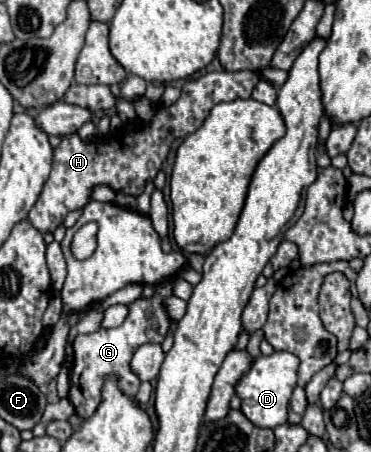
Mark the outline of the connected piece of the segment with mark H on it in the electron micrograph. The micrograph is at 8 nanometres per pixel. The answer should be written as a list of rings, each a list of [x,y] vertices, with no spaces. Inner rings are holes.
[[[250,70],[210,72],[188,80],[182,86],[182,94],[178,102],[174,102],[168,108],[158,108],[152,120],[152,128],[146,124],[138,124],[130,128],[126,134],[112,136],[108,140],[94,140],[94,142],[82,142],[78,134],[64,136],[60,146],[54,148],[52,172],[34,208],[28,212],[28,220],[40,232],[52,232],[58,224],[64,222],[68,212],[84,208],[90,202],[90,192],[96,184],[108,184],[116,192],[140,196],[144,192],[146,180],[156,178],[158,170],[162,168],[162,162],[166,160],[174,138],[182,138],[198,130],[198,126],[202,126],[202,118],[206,118],[206,114],[210,112],[210,106],[216,106],[218,102],[230,102],[234,98],[250,98],[258,82],[260,82],[260,74]]]

